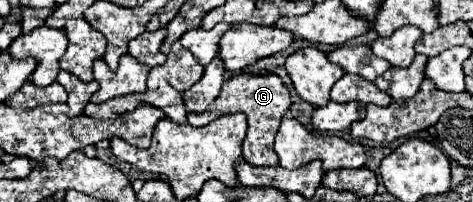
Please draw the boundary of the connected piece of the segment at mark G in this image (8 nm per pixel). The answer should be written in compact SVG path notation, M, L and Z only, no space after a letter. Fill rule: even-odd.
M238 73L232 75L224 85L220 95L210 103L210 107L202 113L190 113L188 123L194 127L208 125L210 121L230 115L230 113L246 113L248 117L248 133L242 144L242 158L252 165L278 165L278 155L274 153L274 135L280 127L280 121L284 113L290 107L290 93L284 87L282 79L274 73L268 75L250 75L250 73Z

